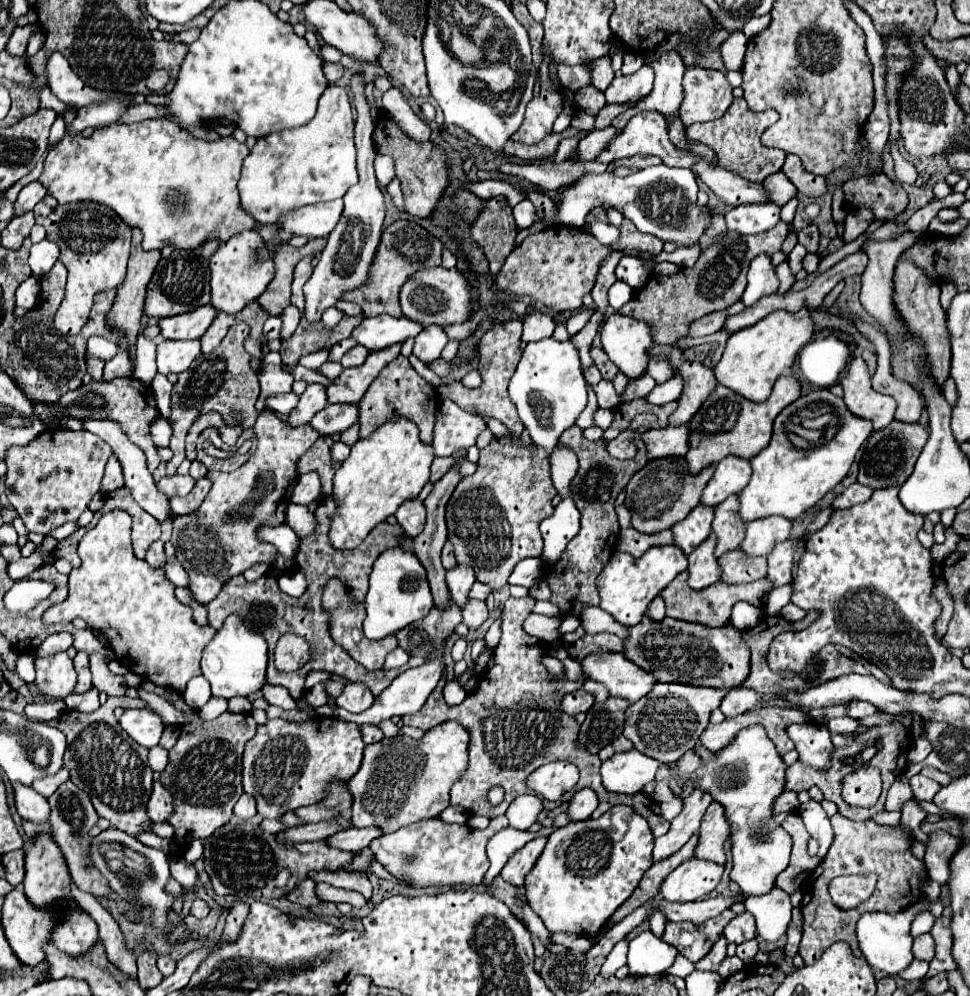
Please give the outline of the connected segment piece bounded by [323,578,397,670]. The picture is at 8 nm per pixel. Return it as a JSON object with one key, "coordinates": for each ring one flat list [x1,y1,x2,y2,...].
{"coordinates":[[329,578,325,588,323,588,323,608,329,614,329,634,331,638,343,646,347,650,347,654,351,654,353,660,357,660,359,664,363,664,367,670,379,670,383,668,385,656,397,648,397,638,391,634,383,640,369,640,365,638,361,624,365,618,365,608,359,600,355,600,351,596,351,590,345,586,345,582,341,582,339,578]]}

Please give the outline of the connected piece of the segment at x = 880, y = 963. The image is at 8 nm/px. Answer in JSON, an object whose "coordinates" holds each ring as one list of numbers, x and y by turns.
{"coordinates":[[929,904,911,906,911,908,901,910,897,914,885,914,885,912,863,914,863,918,857,922,857,938,859,938,859,948,861,948,865,960,869,962,871,968,881,970,881,972,891,974,891,976,897,976,913,962,913,954,911,954,913,938,909,934,909,926,911,926,913,918,919,912,923,912,927,906]]}

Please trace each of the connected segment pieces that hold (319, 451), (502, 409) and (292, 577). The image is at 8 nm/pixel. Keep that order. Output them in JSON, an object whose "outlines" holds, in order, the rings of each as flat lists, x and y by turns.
{"outlines":[[[319,438,309,450,307,454,301,458,301,466,297,468,299,474,305,474,305,472,319,472,321,474,321,484,323,484,323,496,331,496,333,492,333,476,339,468,339,462,333,462,331,456,329,456,329,446,325,444,323,438]],[[511,320,511,322,505,322,505,324,495,324,481,338,481,342,479,342,479,354,481,354,479,370,481,370,481,376,483,376,483,384,479,388,465,388,459,380,455,380,451,384,443,384,443,386,437,388,437,394,441,398,453,400,455,404,461,406,461,410,467,410,471,414,489,416,489,418,495,418,495,420,503,422,509,428,509,432,515,434,517,438,521,436,525,426,521,426,521,420,517,418,517,408,513,406,513,402,509,402,507,384,509,384,509,378,513,376,513,370,515,370,515,366,521,358,521,350,519,350,521,330,523,330,521,320]],[[302,572,285,573,278,578,280,590,289,596,300,597,307,588,307,582]]]}

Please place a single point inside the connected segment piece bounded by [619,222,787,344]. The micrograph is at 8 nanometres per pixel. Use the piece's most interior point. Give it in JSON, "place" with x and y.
{"place":[667,303]}

